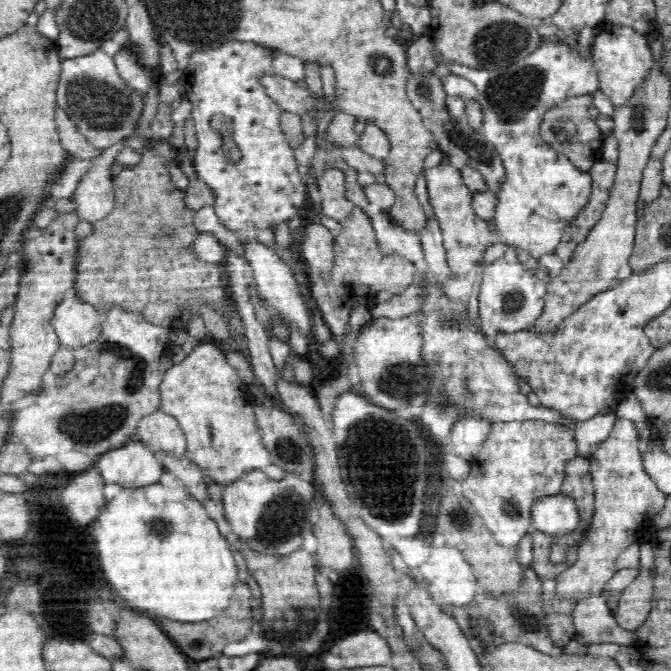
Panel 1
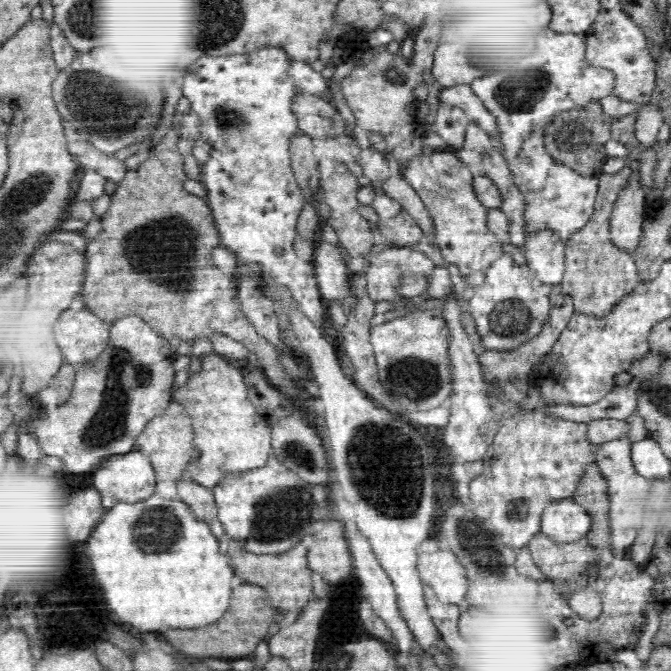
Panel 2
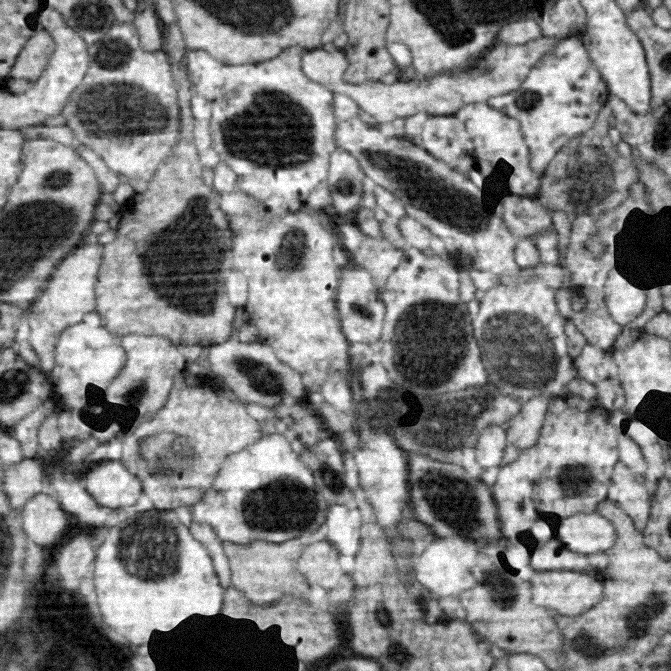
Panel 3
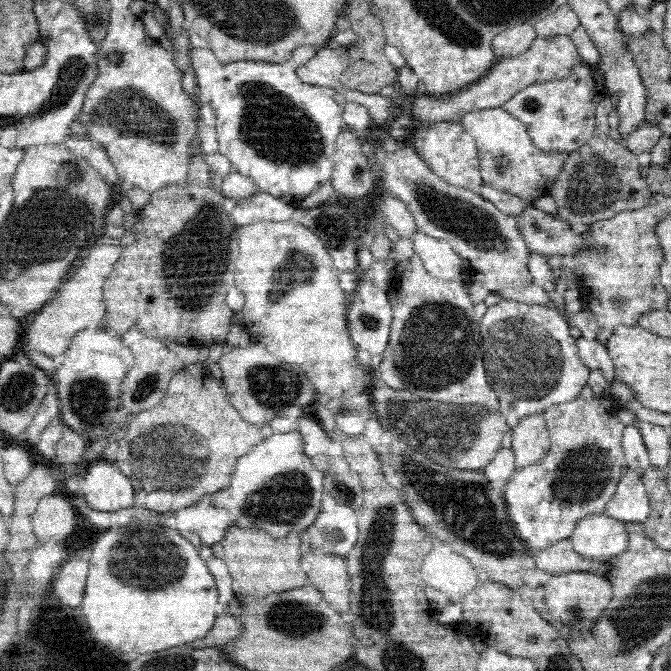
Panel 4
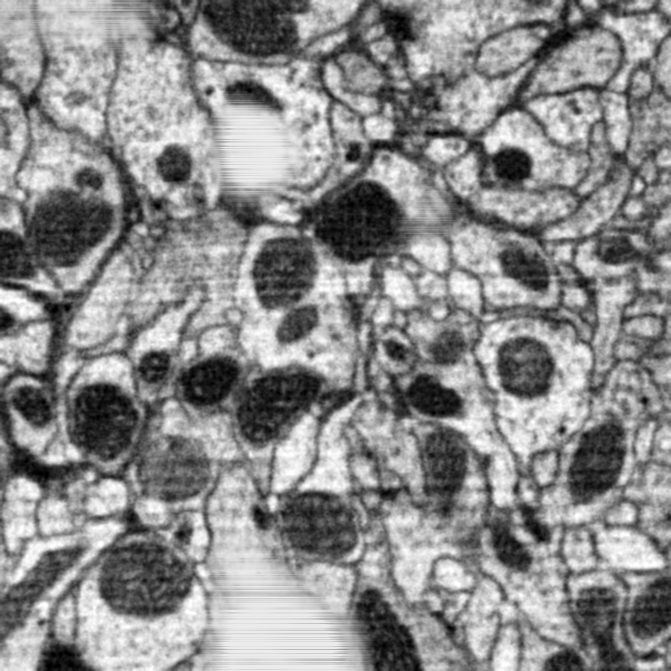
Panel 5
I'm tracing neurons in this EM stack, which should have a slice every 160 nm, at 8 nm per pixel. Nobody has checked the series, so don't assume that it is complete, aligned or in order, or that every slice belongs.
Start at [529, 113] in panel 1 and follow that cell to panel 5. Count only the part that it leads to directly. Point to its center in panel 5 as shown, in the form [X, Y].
[568, 119]

